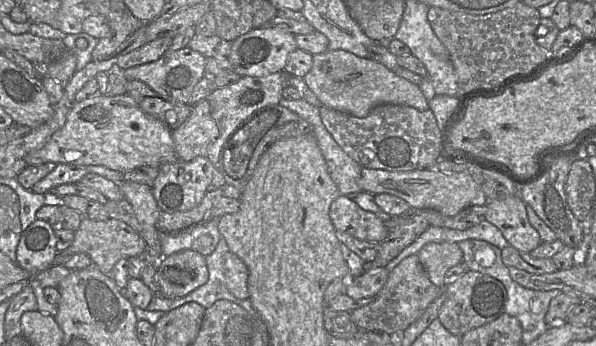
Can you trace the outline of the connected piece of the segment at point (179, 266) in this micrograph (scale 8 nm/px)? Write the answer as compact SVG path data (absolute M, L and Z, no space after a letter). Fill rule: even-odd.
M182 250L160 258L156 273L161 295L169 299L186 296L209 278L205 256L193 250Z

